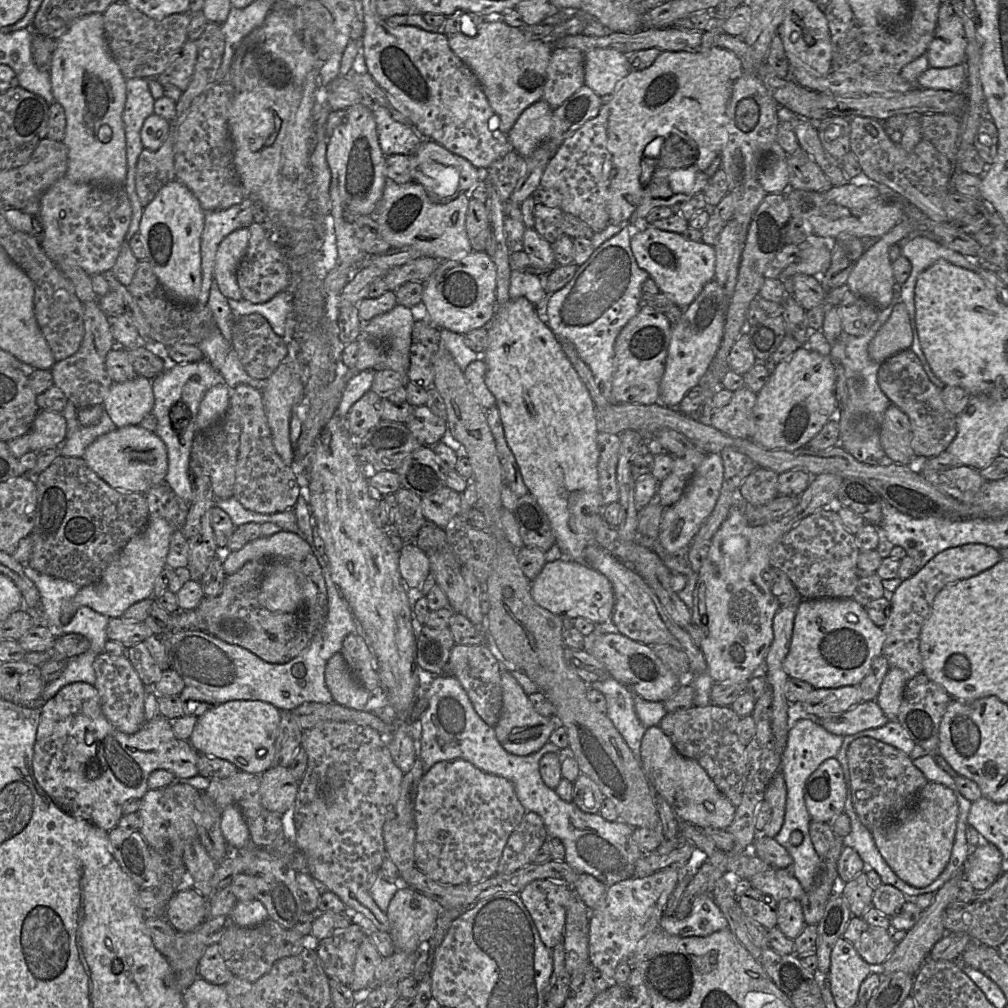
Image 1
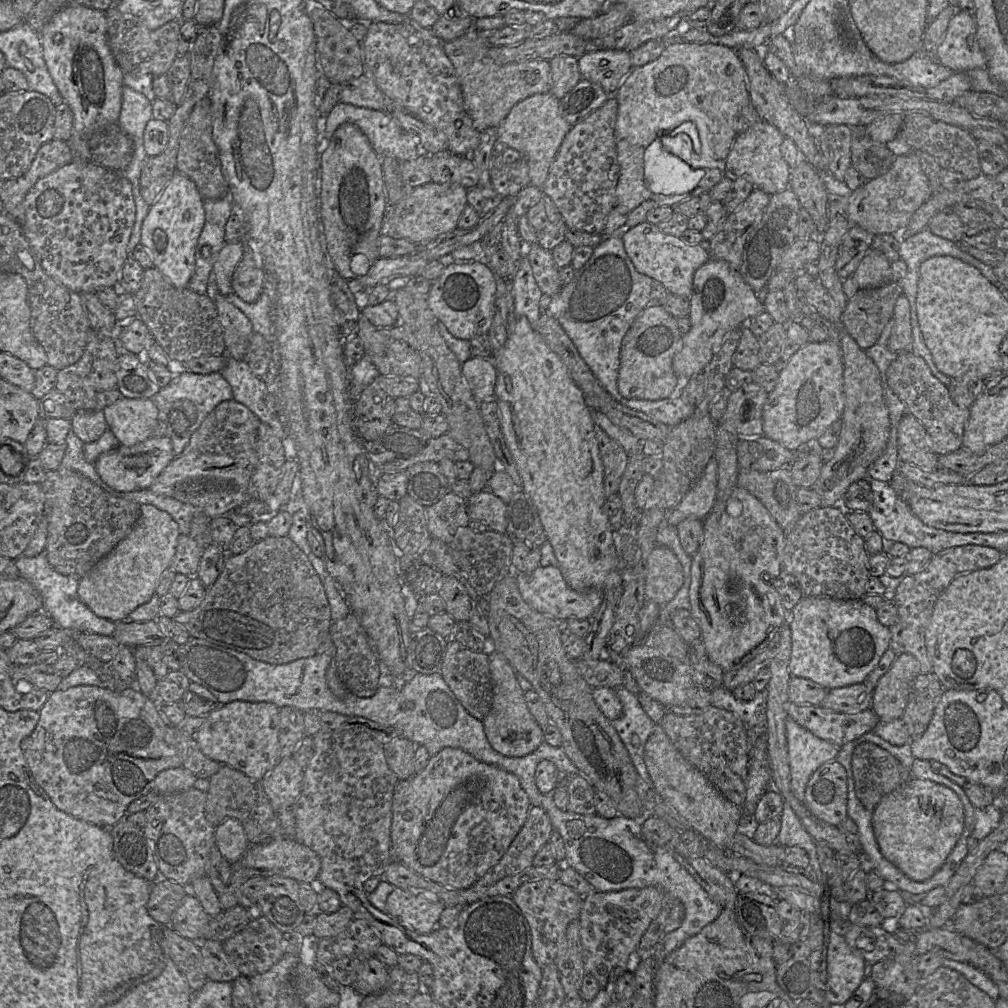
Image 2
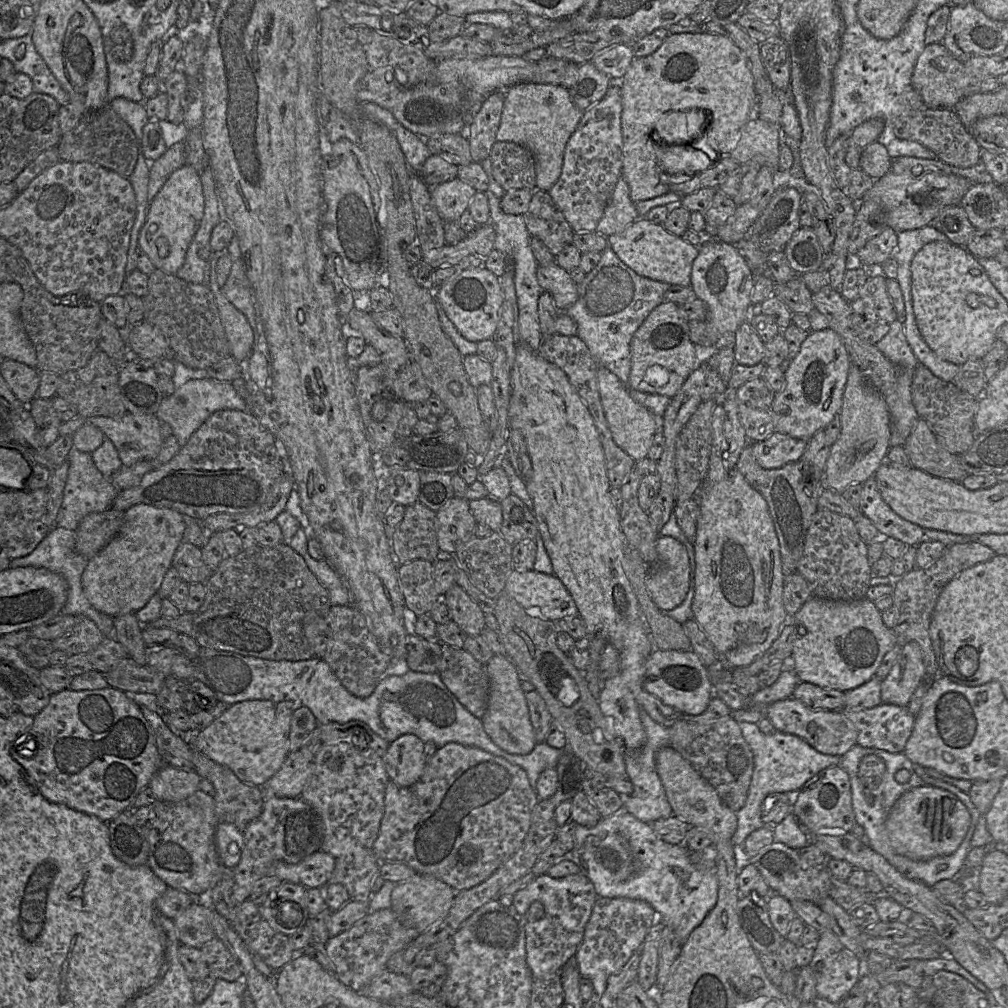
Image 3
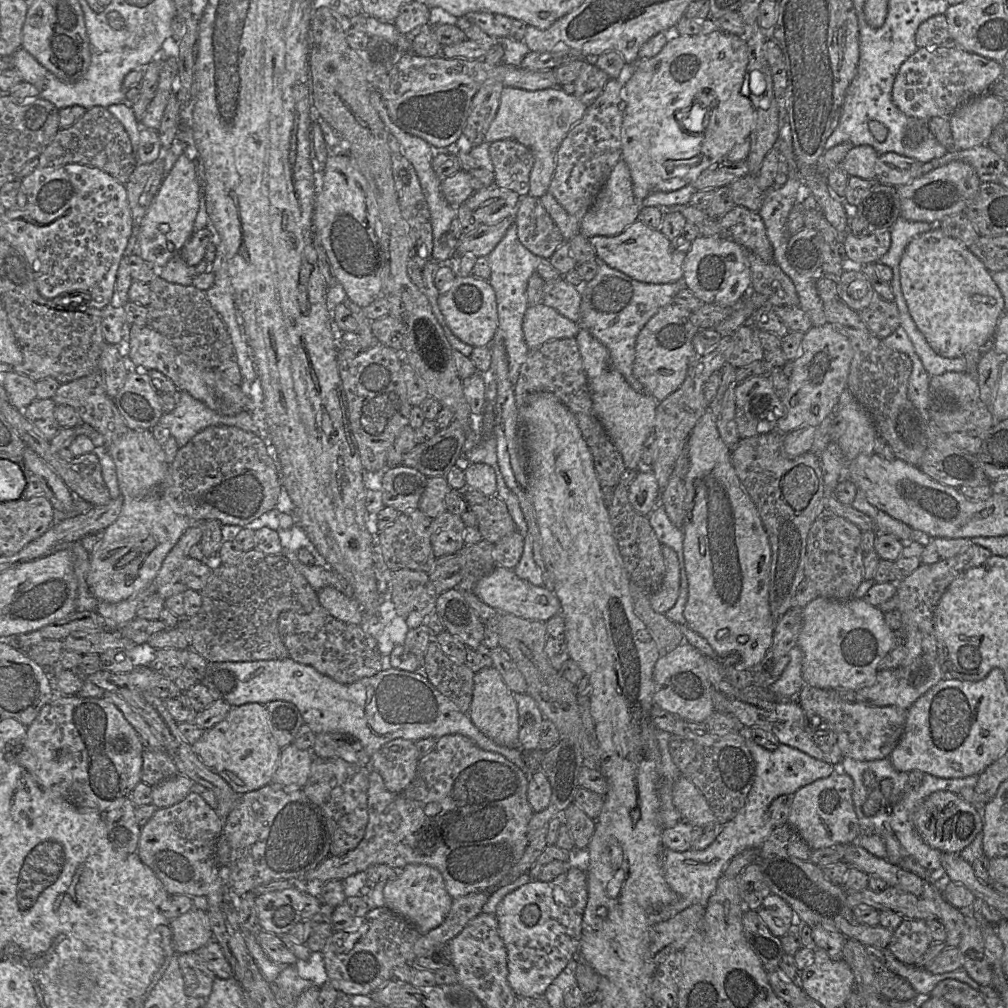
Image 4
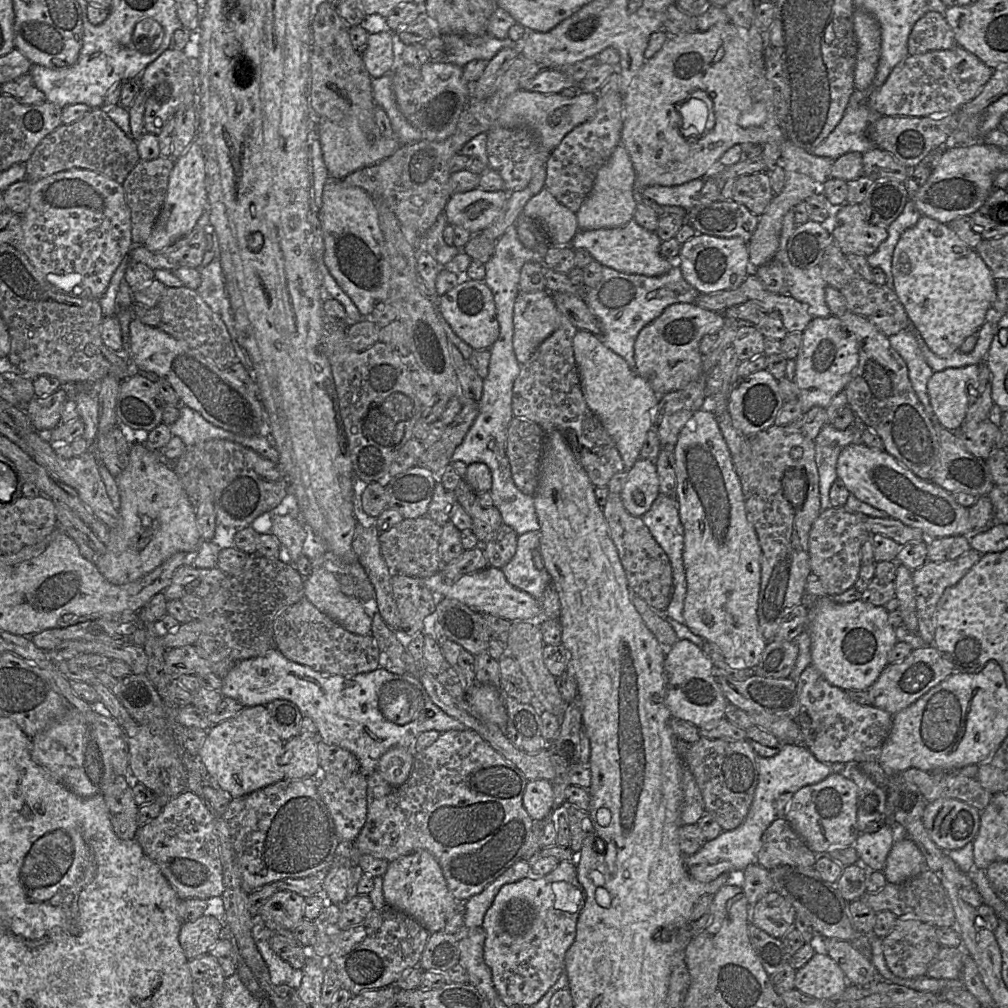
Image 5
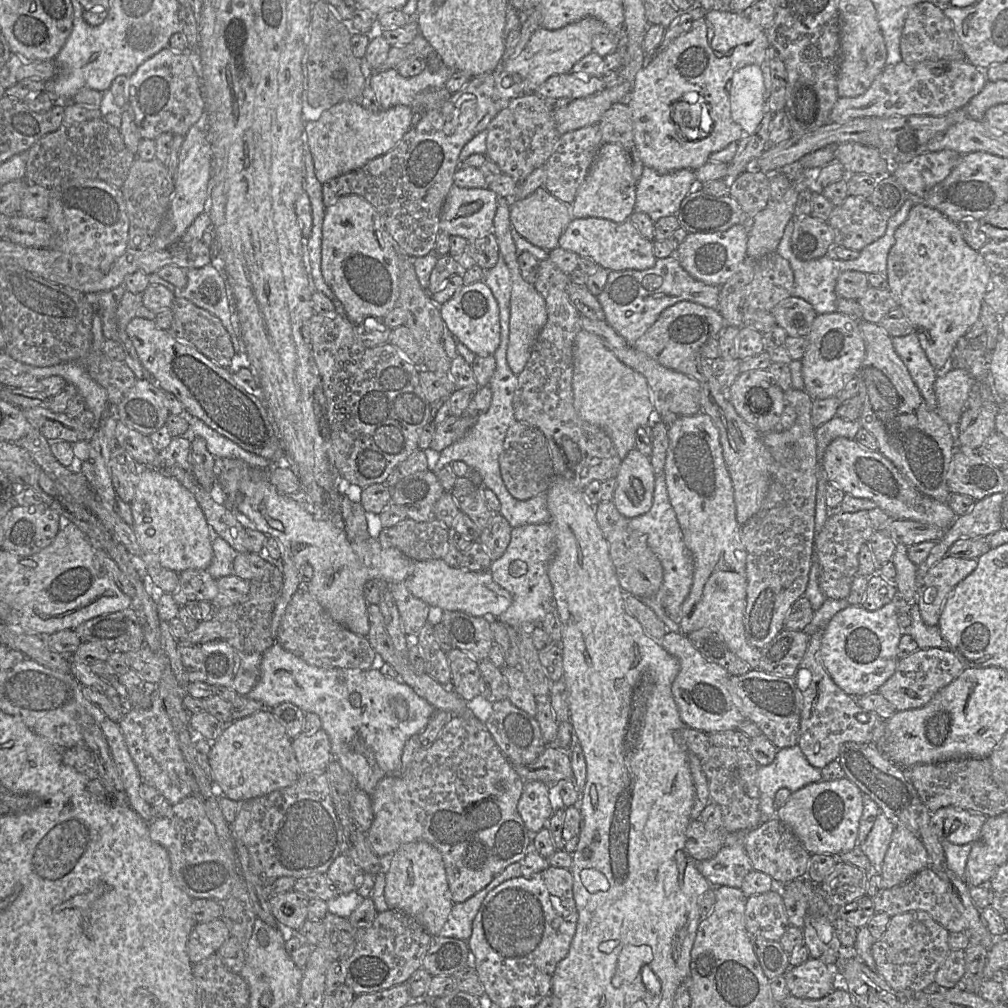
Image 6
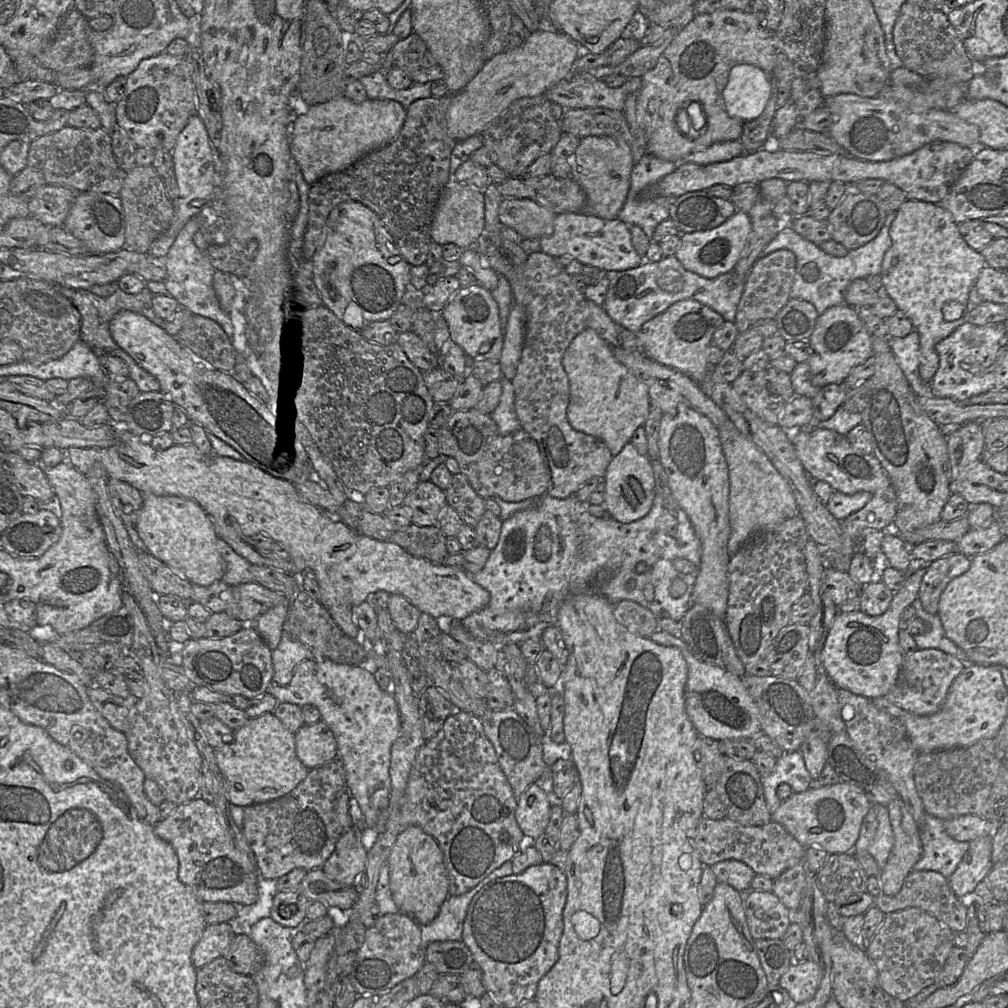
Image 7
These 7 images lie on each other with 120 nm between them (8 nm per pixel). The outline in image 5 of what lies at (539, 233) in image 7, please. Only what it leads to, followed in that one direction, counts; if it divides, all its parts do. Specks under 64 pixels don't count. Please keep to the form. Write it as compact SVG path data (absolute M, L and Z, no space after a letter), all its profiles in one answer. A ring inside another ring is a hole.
M545 187L532 196L522 214L541 223L551 246L570 246L579 231L576 213L561 204Z

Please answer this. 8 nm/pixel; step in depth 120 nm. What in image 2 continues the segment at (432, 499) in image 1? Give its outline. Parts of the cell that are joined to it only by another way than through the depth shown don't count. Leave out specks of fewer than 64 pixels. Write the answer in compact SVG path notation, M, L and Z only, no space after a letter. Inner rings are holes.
M449 491L437 503L426 507L426 518L433 538L449 544L460 527L469 526L467 499Z

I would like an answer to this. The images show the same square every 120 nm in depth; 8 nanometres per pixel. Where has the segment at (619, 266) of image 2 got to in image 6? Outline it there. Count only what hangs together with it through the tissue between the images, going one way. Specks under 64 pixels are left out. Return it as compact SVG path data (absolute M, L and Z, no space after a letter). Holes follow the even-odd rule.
M673 254L657 259L653 267L645 270L609 271L606 285L596 298L604 311L605 321L633 346L660 314L677 302L690 301L717 309L720 287L694 279Z

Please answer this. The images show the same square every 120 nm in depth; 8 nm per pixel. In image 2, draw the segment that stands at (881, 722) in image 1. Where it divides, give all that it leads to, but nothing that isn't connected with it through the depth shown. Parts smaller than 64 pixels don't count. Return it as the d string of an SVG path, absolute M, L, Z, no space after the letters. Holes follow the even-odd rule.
M789 702L788 717L808 729L815 736L838 747L853 741L873 729L880 722L872 708L858 713L842 713L822 706L798 705Z

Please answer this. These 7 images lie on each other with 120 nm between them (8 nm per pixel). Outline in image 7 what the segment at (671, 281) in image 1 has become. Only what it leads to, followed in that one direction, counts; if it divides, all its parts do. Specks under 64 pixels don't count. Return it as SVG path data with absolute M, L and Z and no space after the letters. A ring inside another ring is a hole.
M584 212L558 214L554 218L553 234L542 237L539 243L540 251L554 258L569 256L603 271L625 271L644 262L632 245L629 225L618 218L607 220Z

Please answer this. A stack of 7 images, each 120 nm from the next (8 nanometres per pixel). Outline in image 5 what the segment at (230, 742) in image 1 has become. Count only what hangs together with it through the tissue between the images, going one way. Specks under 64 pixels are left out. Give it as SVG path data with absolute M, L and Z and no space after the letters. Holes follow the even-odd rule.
M245 706L234 717L207 730L198 759L215 786L238 798L285 779L278 763L284 743L273 729L265 706Z

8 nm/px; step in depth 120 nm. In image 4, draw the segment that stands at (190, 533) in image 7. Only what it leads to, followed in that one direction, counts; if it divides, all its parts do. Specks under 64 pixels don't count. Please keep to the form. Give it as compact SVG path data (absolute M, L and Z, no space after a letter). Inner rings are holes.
M129 429L116 441L107 444L107 450L116 467L123 506L119 517L101 532L99 541L89 555L86 582L90 593L99 602L117 603L137 594L153 581L165 557L192 522L185 514L175 513L160 496L160 484L165 479L170 464L166 461L163 446L154 438L151 430Z

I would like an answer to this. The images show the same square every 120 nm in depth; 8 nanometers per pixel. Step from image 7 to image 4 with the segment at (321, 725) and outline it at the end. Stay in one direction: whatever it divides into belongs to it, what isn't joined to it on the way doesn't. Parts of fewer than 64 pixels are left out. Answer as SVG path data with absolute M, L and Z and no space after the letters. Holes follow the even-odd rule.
M294 743L281 749L272 783L285 788L303 788L312 772L313 752L300 750Z

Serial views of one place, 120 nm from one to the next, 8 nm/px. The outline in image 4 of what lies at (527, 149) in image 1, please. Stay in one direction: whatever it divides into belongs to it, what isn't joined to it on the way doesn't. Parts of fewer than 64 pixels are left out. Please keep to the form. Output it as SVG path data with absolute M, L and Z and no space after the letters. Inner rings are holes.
M504 87L495 118L485 134L489 144L504 139L512 139L528 147L534 156L530 173L529 194L540 198L548 192L556 164L557 152L570 129L579 122L587 105L574 95L566 94L561 87L528 91L514 87Z

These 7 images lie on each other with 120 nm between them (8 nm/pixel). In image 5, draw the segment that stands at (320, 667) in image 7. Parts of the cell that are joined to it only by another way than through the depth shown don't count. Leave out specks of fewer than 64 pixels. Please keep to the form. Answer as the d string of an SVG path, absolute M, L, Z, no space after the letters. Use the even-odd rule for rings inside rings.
M277 648L269 653L237 662L222 679L219 692L245 706L266 706L273 700L289 700L300 710L303 717L313 720L318 737L329 745L337 745L353 753L360 763L360 769L368 775L376 770L380 757L393 746L412 749L417 737L429 730L440 733L449 730L468 729L462 722L448 715L429 697L419 678L410 673L394 674L385 668L352 676L326 674L286 658Z

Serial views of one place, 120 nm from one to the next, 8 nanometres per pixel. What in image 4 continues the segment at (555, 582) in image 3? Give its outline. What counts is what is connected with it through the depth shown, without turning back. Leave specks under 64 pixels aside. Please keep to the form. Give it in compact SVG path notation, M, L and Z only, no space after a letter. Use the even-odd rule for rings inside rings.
M495 567L474 586L473 593L499 613L513 614L531 621L546 622L560 614L561 604L556 594L544 586L535 586L519 578L512 569Z

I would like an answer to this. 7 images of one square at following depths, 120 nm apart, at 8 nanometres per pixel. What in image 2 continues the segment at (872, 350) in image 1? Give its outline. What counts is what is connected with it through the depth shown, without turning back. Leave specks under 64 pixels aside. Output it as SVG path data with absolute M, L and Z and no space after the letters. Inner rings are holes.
M901 294L896 300L893 318L895 324L888 340L889 349L895 352L911 351L910 304L904 294Z

